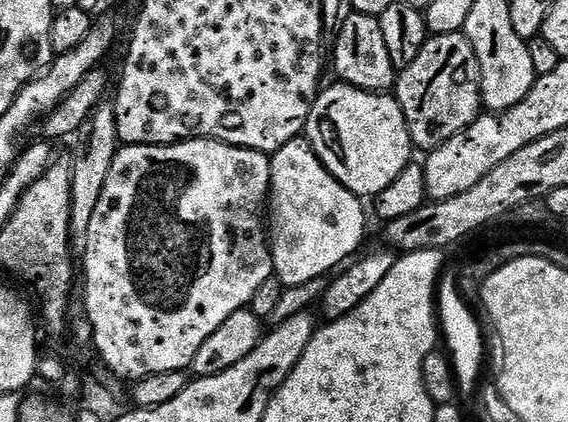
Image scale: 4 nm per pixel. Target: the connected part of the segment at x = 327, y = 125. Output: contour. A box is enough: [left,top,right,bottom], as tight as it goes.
[305,81,413,197]

